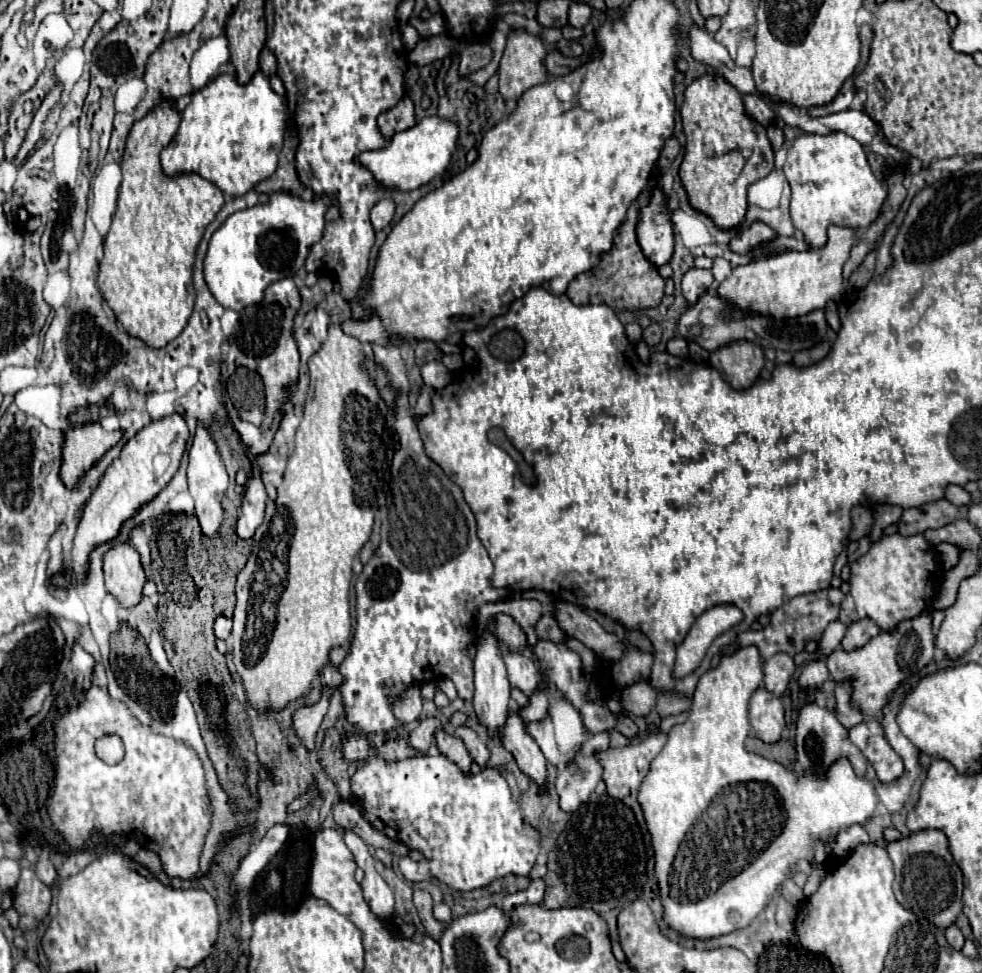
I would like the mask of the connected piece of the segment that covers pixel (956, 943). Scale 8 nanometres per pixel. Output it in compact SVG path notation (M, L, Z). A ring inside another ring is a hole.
M953 924L951 928L947 928L947 930L945 930L945 938L947 938L947 942L949 942L949 946L951 946L953 950L961 950L961 948L963 948L965 938L963 938L961 930L959 930L955 924Z

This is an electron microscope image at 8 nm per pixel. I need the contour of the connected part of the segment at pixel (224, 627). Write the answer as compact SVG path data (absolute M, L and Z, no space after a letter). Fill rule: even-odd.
M217 616L217 620L215 620L215 636L219 638L219 640L227 640L229 638L229 634L231 634L231 618L227 618L227 616Z

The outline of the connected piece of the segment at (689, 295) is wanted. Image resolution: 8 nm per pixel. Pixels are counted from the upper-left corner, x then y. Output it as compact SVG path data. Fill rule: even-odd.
M693 268L683 276L683 284L681 284L683 296L689 300L689 304L695 304L711 284L713 284L713 274L709 270Z

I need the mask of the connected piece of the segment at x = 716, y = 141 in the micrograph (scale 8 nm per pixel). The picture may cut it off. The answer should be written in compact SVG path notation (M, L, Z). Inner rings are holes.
M705 74L687 86L681 118L687 142L679 178L689 204L709 216L717 228L731 230L745 220L747 188L773 170L773 148L767 132L747 116L741 94L719 74Z

